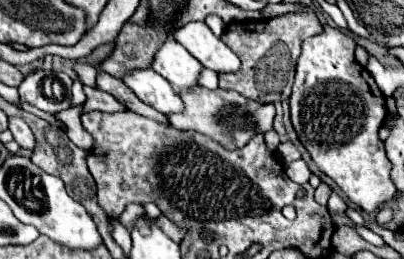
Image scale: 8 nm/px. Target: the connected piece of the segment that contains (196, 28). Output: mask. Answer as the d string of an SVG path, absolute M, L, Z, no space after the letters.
M204 21L186 23L174 33L174 39L186 47L206 69L216 73L236 73L240 71L240 59L222 39L218 39Z

